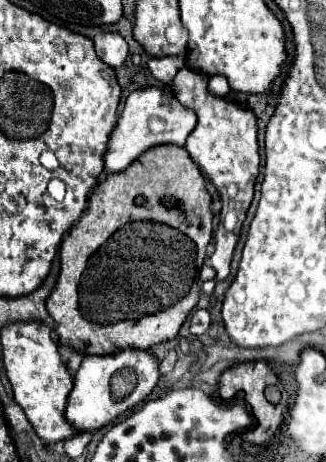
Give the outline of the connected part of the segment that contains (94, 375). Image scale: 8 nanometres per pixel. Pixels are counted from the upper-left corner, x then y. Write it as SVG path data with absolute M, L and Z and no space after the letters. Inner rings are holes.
M125 349L113 355L87 355L75 375L73 389L67 399L65 417L79 433L95 433L107 423L113 423L121 413L141 403L159 381L157 359L149 351Z

